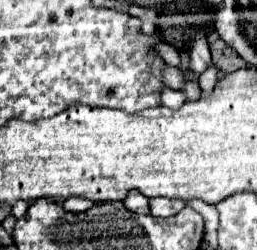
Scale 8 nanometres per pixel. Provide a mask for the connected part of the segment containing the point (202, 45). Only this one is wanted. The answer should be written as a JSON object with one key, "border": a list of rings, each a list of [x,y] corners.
{"border":[[[200,29],[190,45],[190,71],[200,75],[204,73],[208,67],[212,65],[212,57],[210,57],[210,49],[208,49],[208,41],[206,41],[206,33],[204,29]]]}

